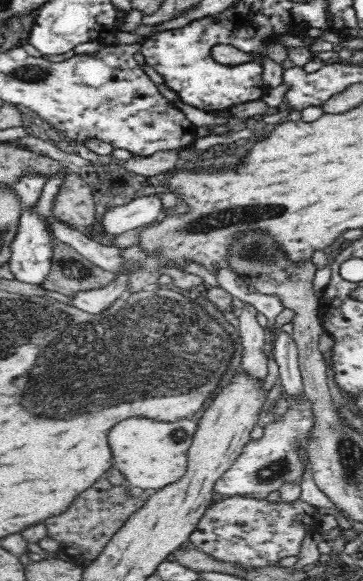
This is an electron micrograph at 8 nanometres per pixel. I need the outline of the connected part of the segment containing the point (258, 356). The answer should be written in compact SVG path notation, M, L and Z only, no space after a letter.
M242 301L240 321L240 340L242 346L241 365L244 372L258 380L264 380L268 374L266 366L266 330L256 319L258 310L249 302Z

